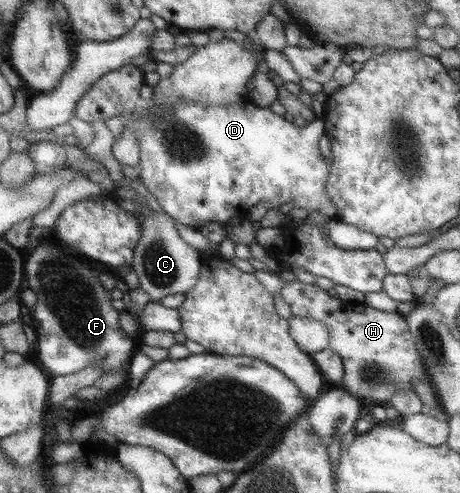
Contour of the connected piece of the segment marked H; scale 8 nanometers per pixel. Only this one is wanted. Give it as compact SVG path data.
M298 280L287 282L281 294L290 305L293 316L311 318L329 328L329 348L343 358L344 376L341 386L356 398L370 398L377 405L385 406L397 390L411 390L412 380L431 380L405 319L405 315L415 309L416 301L399 302L396 311L382 311L365 302L343 301L338 296L330 296L327 290L316 283L302 284Z

